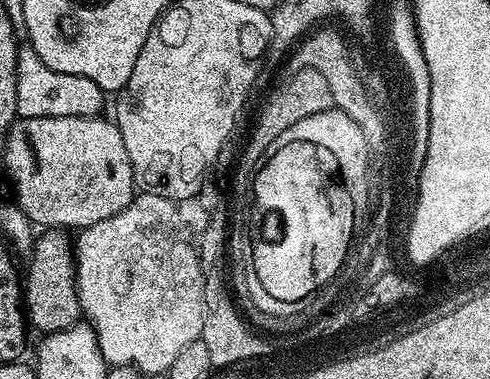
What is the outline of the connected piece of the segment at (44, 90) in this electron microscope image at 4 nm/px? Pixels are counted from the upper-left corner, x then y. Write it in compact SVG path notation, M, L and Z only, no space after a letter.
M26 44L18 51L18 83L16 100L18 112L23 118L55 118L56 116L76 116L92 118L103 113L104 92L88 76L72 76L68 72L56 72L40 60L33 46Z

